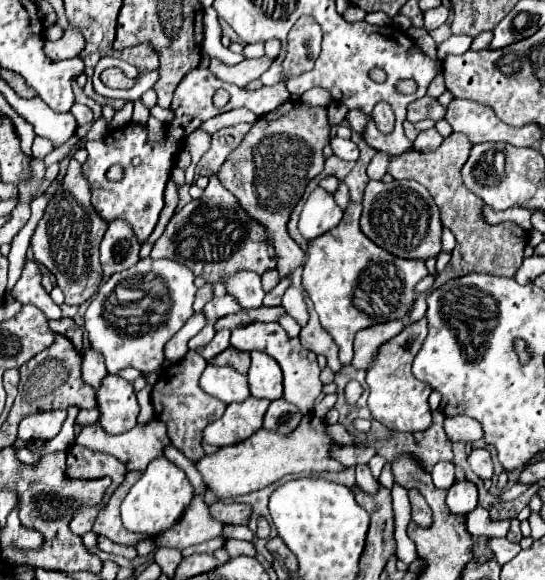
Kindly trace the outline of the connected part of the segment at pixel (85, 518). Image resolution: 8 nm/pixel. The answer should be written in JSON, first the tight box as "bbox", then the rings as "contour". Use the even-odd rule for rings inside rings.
{"bbox":[71,506,102,536],"contour":[[[95,506],[95,508],[83,508],[83,510],[79,510],[79,514],[71,520],[71,532],[79,534],[79,536],[91,532],[93,530],[93,522],[95,522],[95,518],[97,518],[97,514],[99,514],[99,510],[102,507]]]}

